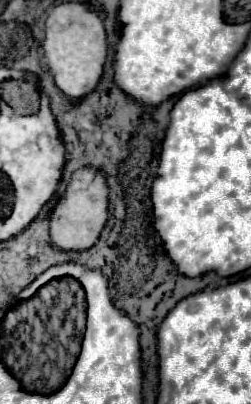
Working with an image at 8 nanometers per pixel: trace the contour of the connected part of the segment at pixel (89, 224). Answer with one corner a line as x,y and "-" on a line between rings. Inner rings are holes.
80,167
72,173
72,179
58,201
50,217
50,237
52,243
64,251
70,249
90,249
100,237
104,223
108,219
108,185
102,171
92,167

